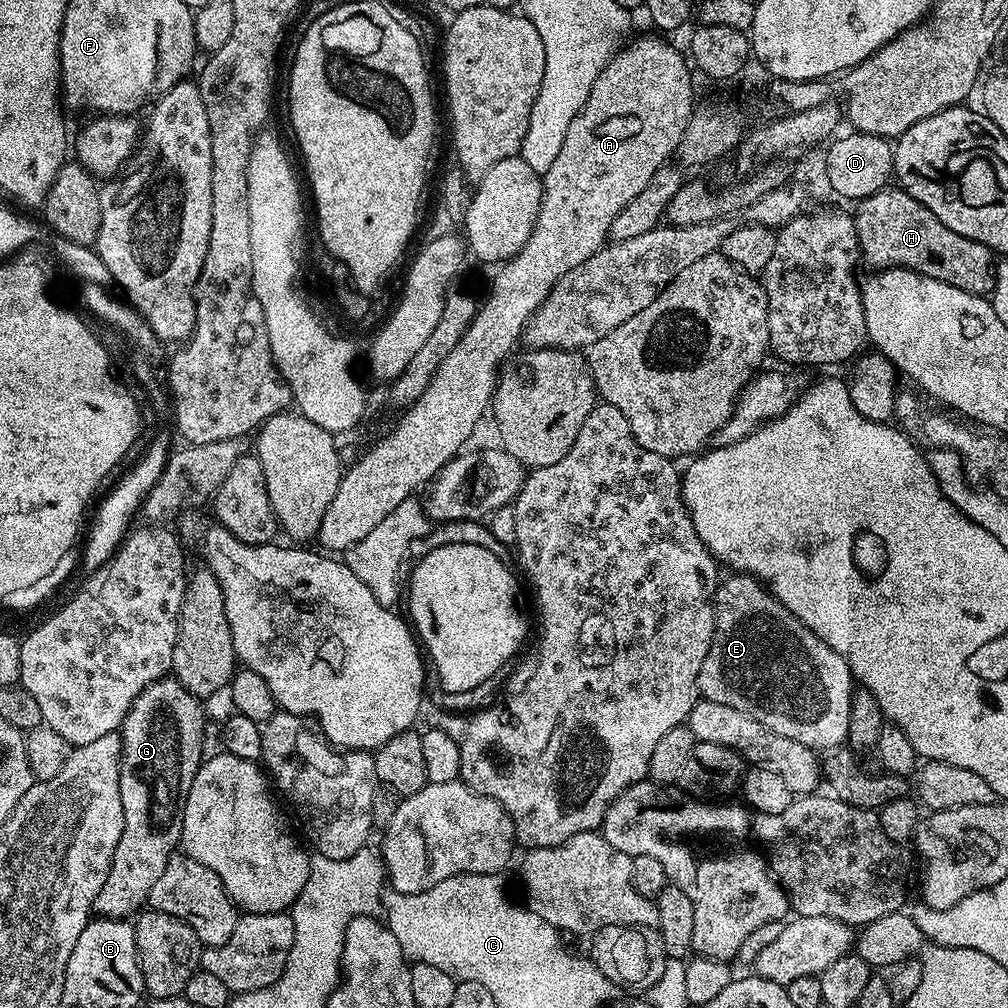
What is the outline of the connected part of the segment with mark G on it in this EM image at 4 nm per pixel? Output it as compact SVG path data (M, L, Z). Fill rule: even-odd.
M165 678L146 686L126 714L119 730L124 825L122 838L114 846L110 874L106 874L102 890L98 890L94 905L97 917L135 917L148 904L150 890L166 870L166 862L180 848L186 798L205 755L204 708L200 704L201 697L190 694L182 682Z

